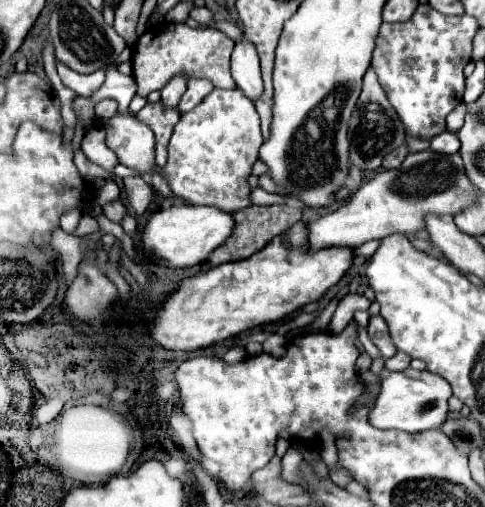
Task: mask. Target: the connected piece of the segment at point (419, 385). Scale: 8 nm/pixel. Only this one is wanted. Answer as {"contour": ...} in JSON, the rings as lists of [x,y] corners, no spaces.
{"contour":[[[407,368],[403,372],[389,372],[381,380],[381,394],[373,402],[367,418],[369,424],[381,430],[423,432],[429,428],[439,428],[445,422],[449,398],[451,398],[449,382],[433,372],[419,372],[413,368]]]}

